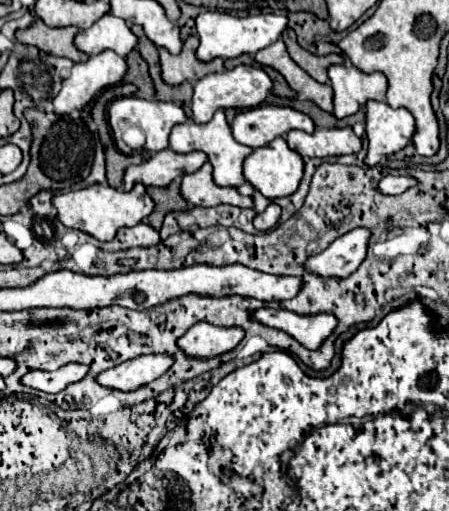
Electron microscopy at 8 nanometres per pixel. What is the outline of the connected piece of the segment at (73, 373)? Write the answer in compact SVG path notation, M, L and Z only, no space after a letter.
M68 363L56 371L28 371L22 377L22 383L44 393L60 393L70 383L82 381L88 375L88 371L90 371L88 365Z

